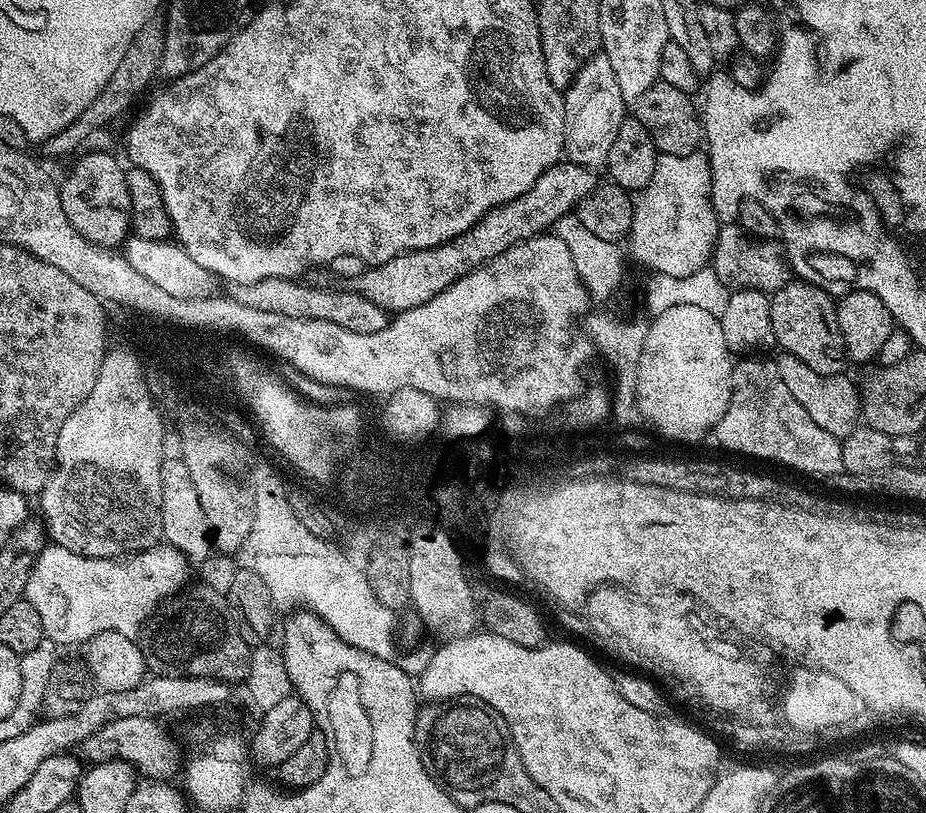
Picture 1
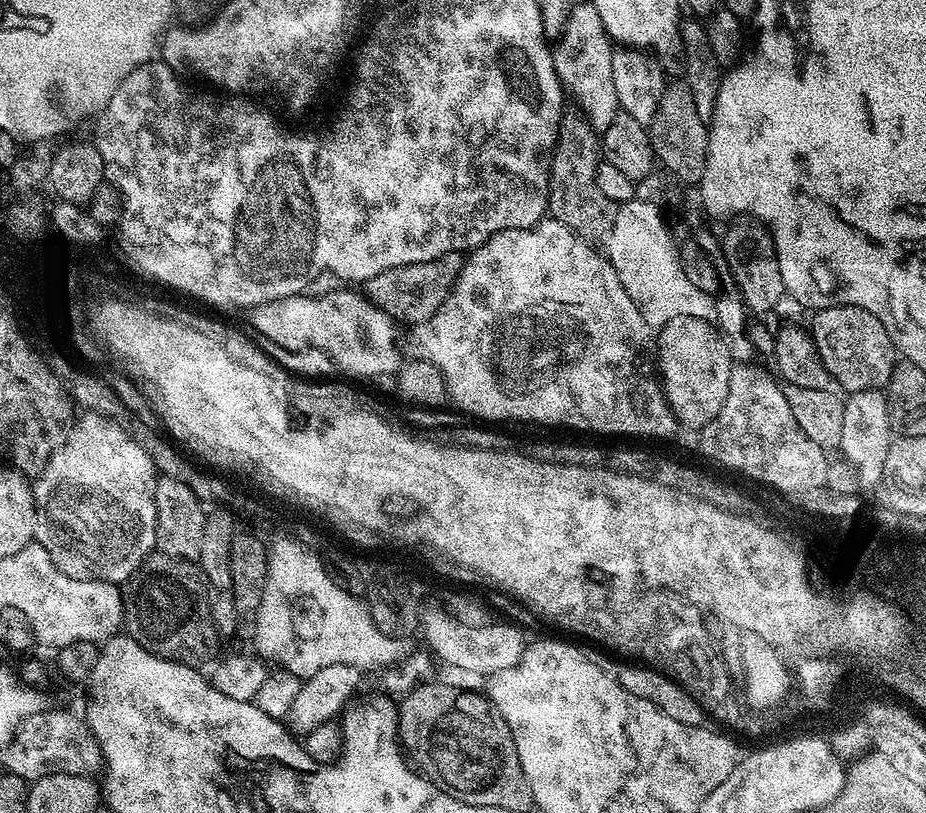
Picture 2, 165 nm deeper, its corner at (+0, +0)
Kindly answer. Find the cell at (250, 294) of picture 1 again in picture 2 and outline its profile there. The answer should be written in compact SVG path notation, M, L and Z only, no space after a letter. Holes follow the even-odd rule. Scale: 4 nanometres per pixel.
M451 252L430 262L394 266L390 270L382 270L382 274L374 274L374 278L363 281L362 292L369 303L385 312L392 321L415 326L423 320L429 320L438 310L438 306L456 285L461 267L462 256L459 252Z

